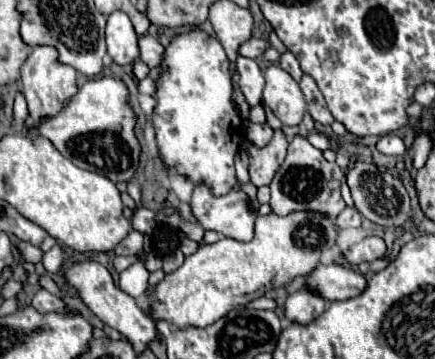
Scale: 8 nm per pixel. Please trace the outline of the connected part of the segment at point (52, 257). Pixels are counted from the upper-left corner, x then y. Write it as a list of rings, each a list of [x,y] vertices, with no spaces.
[[[56,244],[52,250],[48,250],[48,252],[44,254],[44,258],[42,258],[42,264],[44,264],[44,268],[46,268],[50,274],[56,274],[56,272],[62,268],[62,264],[64,264],[64,258],[66,258],[66,252],[64,252],[64,248],[62,248],[60,244]]]

